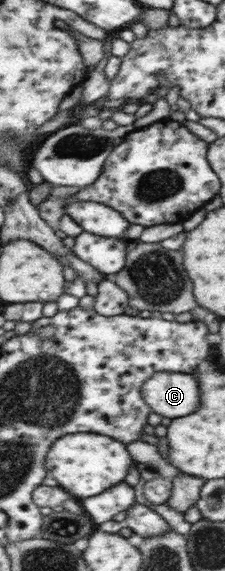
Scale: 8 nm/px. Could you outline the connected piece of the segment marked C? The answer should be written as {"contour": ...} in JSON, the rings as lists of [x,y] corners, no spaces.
{"contour":[[[156,373],[144,382],[140,393],[154,414],[170,419],[188,416],[199,408],[202,400],[194,373]]]}

